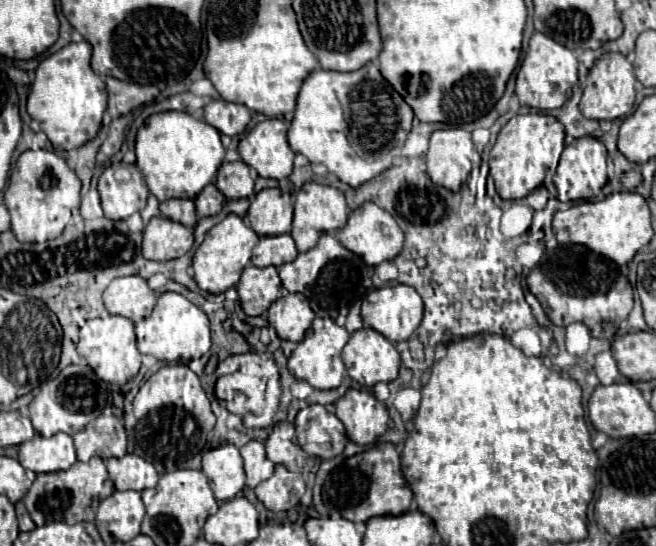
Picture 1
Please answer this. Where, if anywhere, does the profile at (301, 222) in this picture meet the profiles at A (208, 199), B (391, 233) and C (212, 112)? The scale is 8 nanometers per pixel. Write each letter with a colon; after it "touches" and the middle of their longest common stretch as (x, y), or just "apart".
A: apart
B: touches (343, 226)
C: apart

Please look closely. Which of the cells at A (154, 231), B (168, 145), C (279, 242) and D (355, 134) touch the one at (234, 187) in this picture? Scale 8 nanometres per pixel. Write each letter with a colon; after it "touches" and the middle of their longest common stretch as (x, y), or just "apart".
A: apart
B: touches (217, 171)
C: apart
D: apart

